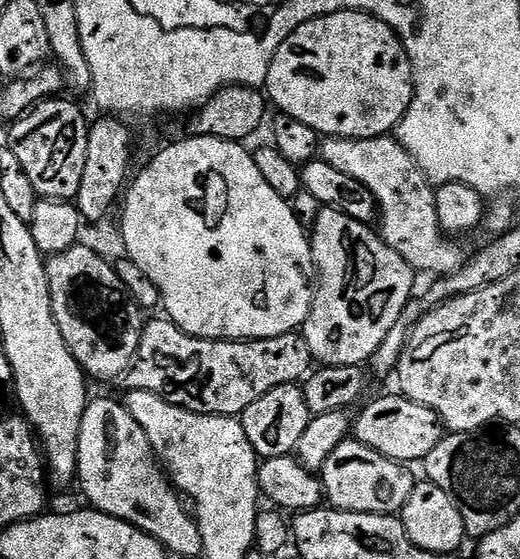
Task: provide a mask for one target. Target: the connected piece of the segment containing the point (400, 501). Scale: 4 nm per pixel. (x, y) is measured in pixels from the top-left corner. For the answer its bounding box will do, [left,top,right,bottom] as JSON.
[319,438,415,516]

